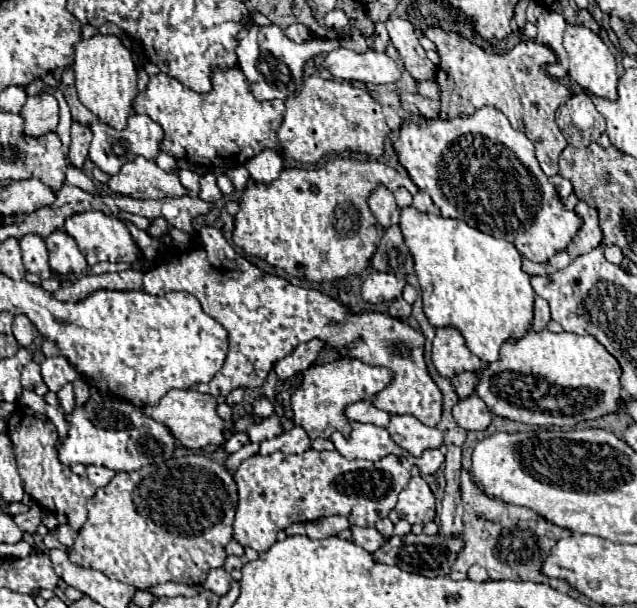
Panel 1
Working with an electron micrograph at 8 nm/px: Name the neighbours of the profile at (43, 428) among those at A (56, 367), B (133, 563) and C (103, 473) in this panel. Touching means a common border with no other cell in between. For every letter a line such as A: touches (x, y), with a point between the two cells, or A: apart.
A: apart
B: touches (86, 510)
C: touches (90, 482)

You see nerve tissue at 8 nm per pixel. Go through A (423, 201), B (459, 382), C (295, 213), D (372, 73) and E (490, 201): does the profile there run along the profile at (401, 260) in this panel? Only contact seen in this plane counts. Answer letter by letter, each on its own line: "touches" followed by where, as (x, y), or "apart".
A: apart
B: apart
C: touches (377, 246)
D: apart
E: apart

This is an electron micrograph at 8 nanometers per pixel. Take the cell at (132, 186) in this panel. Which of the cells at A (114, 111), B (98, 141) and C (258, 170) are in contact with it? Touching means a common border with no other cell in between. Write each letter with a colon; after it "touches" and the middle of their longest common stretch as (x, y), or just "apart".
A: apart
B: touches (132, 160)
C: apart

